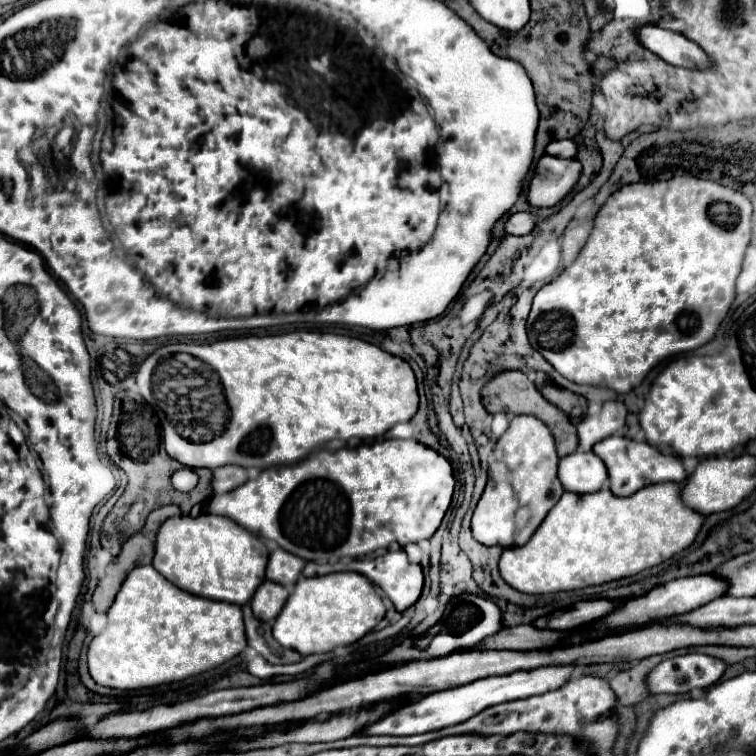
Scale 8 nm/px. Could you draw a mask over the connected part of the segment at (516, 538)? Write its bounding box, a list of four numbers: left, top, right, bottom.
[471,415,563,545]

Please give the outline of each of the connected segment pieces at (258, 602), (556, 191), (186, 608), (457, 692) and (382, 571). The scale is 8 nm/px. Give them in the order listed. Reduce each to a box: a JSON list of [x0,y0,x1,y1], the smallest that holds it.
[[251,581,289,621],[527,155,581,207],[87,565,247,689],[357,665,573,735],[335,551,423,611]]

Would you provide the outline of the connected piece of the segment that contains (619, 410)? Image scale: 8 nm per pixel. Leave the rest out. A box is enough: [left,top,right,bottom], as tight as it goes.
[577,401,627,451]

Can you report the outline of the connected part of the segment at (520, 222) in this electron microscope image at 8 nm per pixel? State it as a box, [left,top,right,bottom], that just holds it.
[505,213,537,235]

